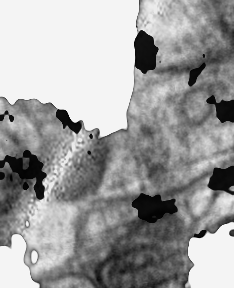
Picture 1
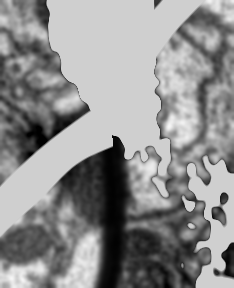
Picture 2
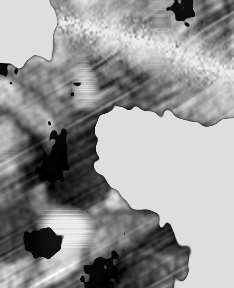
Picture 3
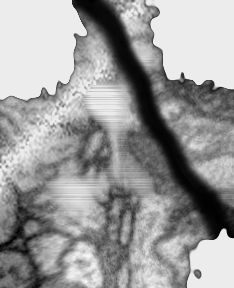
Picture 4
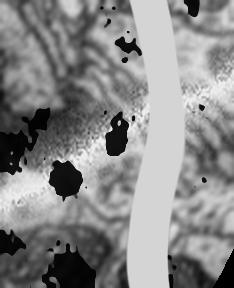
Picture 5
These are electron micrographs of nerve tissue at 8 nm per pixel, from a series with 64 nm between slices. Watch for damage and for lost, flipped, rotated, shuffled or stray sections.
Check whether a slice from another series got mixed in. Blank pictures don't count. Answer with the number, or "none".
none

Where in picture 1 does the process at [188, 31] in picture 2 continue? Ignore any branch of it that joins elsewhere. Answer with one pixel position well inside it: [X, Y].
[230, 3]

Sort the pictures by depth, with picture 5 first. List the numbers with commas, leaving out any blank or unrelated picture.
5, 4, 3, 1, 2

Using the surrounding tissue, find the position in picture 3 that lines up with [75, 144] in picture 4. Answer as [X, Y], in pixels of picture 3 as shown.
[134, 66]

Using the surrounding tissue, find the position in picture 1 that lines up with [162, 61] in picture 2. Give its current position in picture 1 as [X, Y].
[179, 39]

